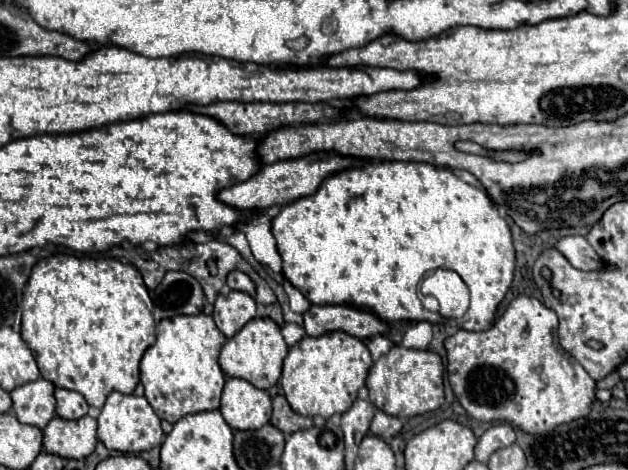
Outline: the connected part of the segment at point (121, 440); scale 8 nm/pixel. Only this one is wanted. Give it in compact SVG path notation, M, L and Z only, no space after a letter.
M111 392L107 396L107 402L103 406L97 428L97 438L109 448L117 452L127 452L127 454L139 454L143 450L151 450L153 446L159 446L163 442L163 430L161 430L161 420L153 412L151 404L147 398L139 398L135 394L121 394L121 392Z

